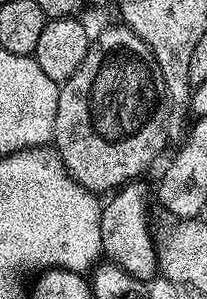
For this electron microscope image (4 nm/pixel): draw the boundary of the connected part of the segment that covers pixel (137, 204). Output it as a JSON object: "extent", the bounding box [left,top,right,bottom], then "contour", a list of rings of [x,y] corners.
{"extent":[100,180,160,283],"contour":[[[144,180],[126,182],[109,198],[112,199],[103,203],[100,212],[103,257],[122,272],[137,278],[139,282],[151,283],[151,278],[157,277],[160,265],[156,259],[154,238],[146,222],[150,186]]]}

